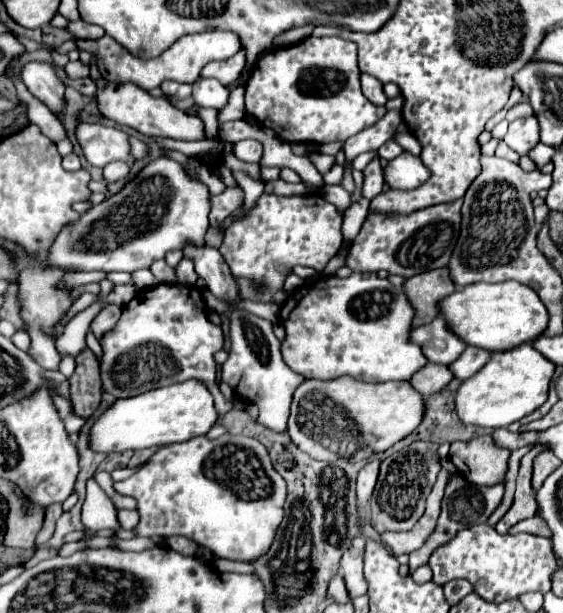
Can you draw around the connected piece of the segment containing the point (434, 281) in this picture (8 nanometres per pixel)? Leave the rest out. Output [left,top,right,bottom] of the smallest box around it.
[403,267,455,327]

